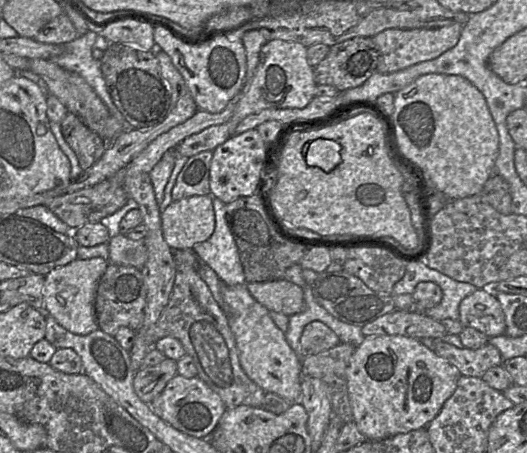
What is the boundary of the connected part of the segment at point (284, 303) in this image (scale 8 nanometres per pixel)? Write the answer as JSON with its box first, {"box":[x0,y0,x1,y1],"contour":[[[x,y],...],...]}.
{"box":[246,280,306,317],"contour":[[[287,280],[246,285],[250,295],[270,312],[289,317],[306,309],[303,289]]]}

